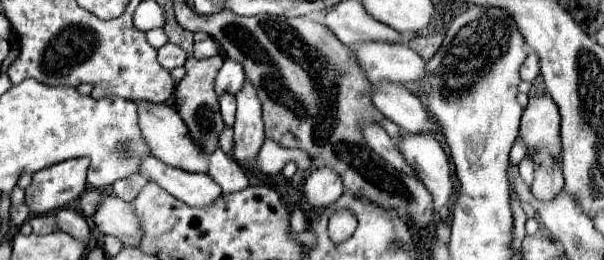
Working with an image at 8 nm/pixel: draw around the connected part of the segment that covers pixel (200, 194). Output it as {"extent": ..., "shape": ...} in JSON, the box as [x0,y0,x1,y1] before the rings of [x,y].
{"extent":[141,157,221,207],"shape":[[[155,157],[143,159],[141,173],[191,207],[209,207],[221,195],[221,187],[209,175],[169,167]]]}

